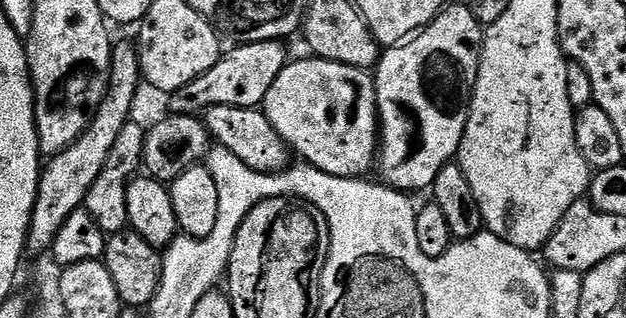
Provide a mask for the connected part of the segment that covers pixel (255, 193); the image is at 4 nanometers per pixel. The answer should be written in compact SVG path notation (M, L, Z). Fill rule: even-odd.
M215 146L207 152L206 166L216 181L217 193L220 196L219 212L216 219L216 227L230 227L230 238L235 239L244 217L256 205L265 199L295 199L314 207L318 199L318 191L326 191L326 183L322 179L330 179L333 175L324 173L310 164L301 164L302 167L289 166L277 172L261 172L248 168L230 150Z

